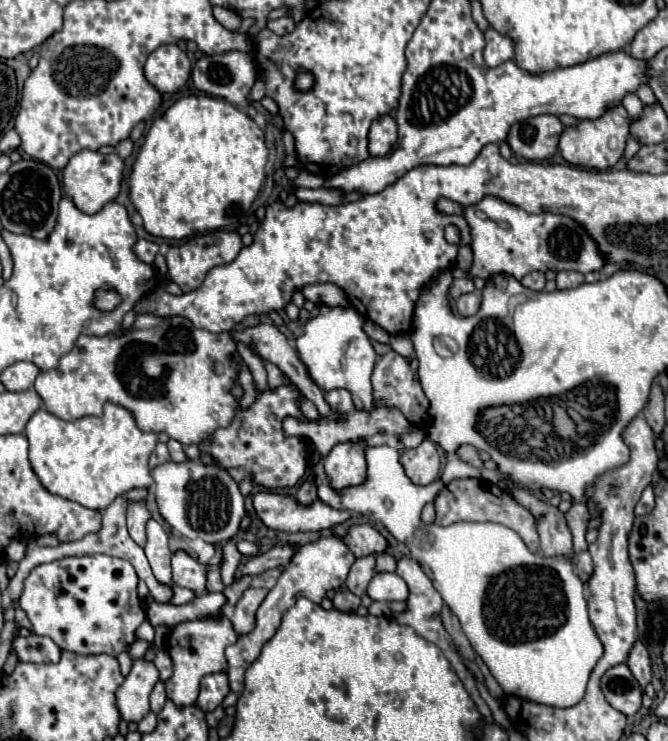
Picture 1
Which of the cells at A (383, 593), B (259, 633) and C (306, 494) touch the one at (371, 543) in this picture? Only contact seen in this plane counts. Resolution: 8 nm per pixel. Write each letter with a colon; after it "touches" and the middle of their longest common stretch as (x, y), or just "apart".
A: apart
B: touches (349, 547)
C: apart

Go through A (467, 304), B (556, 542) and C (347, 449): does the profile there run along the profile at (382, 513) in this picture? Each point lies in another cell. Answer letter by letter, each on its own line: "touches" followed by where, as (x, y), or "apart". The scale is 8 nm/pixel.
A: apart
B: touches (557, 555)
C: touches (360, 482)

